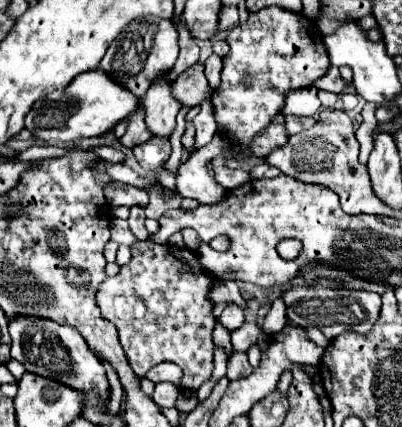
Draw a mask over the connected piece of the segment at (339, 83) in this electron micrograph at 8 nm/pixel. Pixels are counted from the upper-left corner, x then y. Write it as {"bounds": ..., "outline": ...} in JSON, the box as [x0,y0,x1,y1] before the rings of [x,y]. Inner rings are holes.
{"bounds":[315,66,345,94],"outline":[[[329,66],[329,70],[325,72],[325,76],[321,76],[321,78],[315,82],[315,88],[327,90],[327,92],[335,92],[335,94],[341,94],[341,92],[345,90],[345,82],[341,80],[339,70],[337,70],[335,66]]]}

